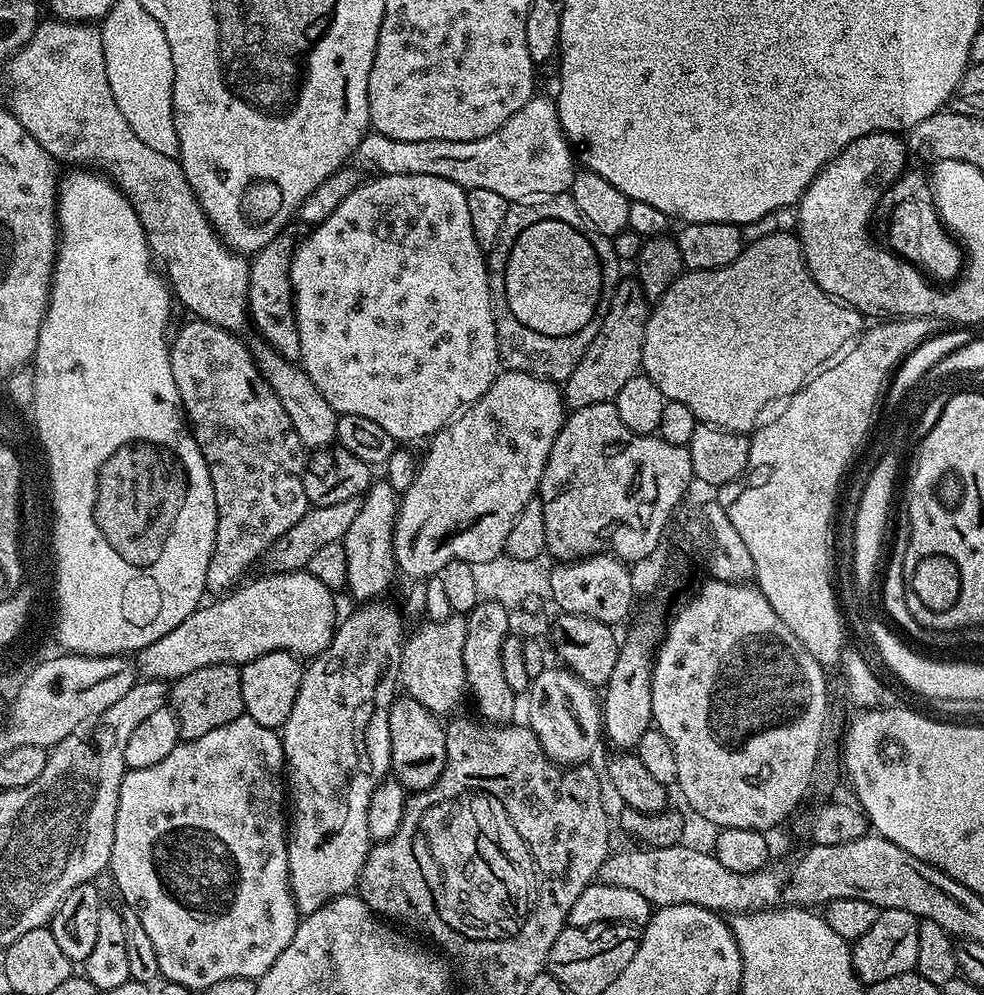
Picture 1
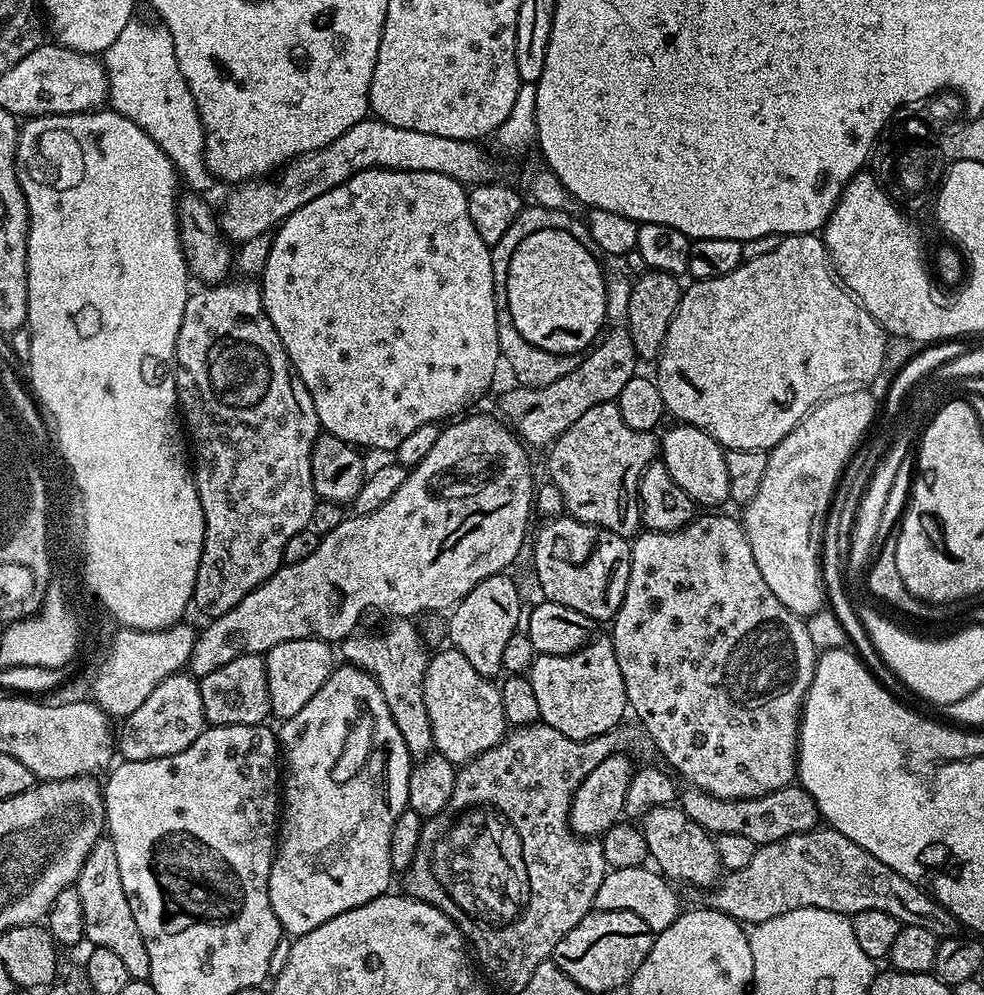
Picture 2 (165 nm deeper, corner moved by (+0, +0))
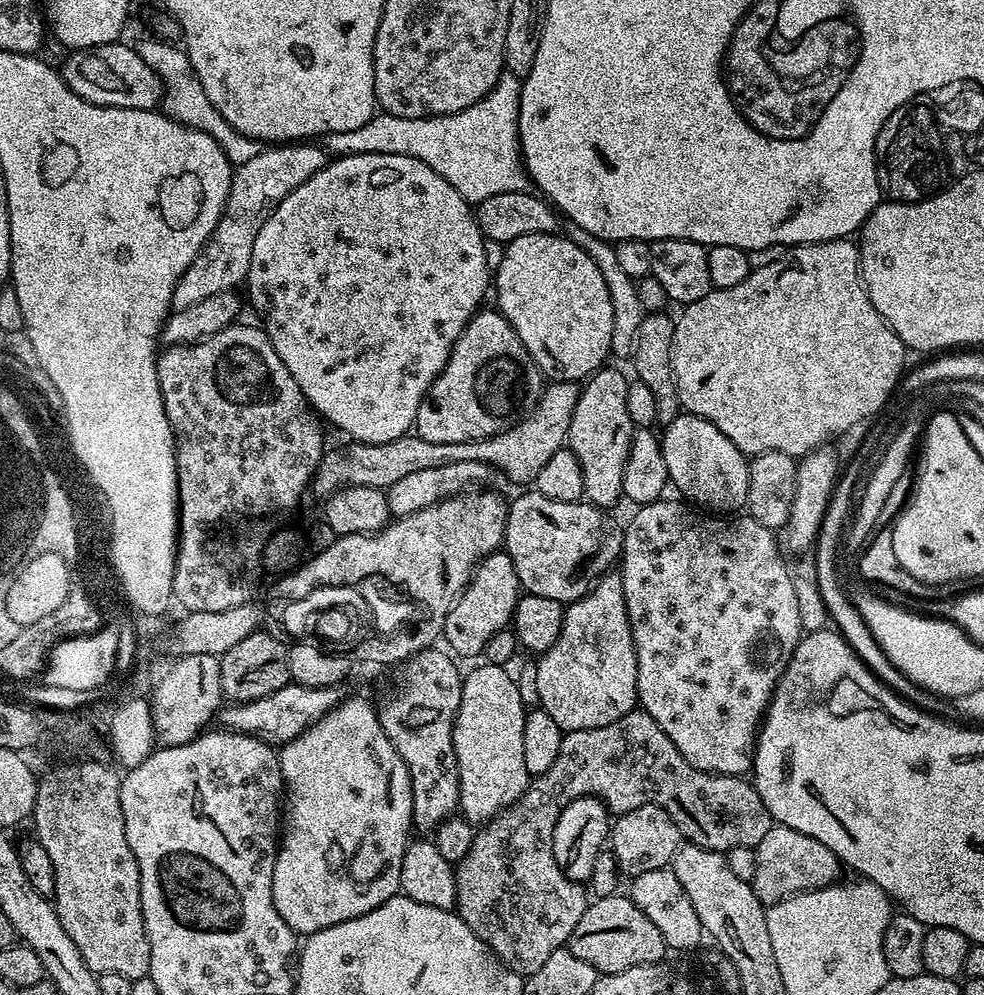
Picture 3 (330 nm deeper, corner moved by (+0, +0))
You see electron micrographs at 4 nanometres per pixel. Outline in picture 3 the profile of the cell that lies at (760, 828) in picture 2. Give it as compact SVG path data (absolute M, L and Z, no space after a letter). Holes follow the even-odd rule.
M643 710L630 711L618 718L618 722L610 722L610 726L565 732L554 766L529 783L522 799L499 812L487 826L473 835L470 850L454 868L455 911L507 968L525 978L533 976L542 967L542 962L554 954L554 950L567 945L570 934L574 934L574 926L578 926L578 916L584 913L581 885L565 882L564 871L558 866L552 849L558 814L562 814L564 807L579 796L597 796L612 814L638 810L638 806L643 804L657 804L670 814L674 826L678 826L681 837L687 843L725 854L738 846L755 848L758 842L762 842L762 834L766 834L774 823L762 798L758 798L758 790L751 779L692 768L690 762L678 754L678 746L666 738L662 726L658 726L658 722L654 722L654 718ZM548 904L553 904L568 916L536 916L536 912L546 911Z

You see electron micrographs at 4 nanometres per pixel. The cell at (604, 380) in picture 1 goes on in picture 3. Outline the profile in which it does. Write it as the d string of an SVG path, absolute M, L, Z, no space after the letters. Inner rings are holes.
M557 379L545 387L536 408L510 430L485 440L474 442L426 442L422 437L409 434L394 438L385 444L345 443L345 448L325 451L320 469L312 477L311 495L327 498L350 484L361 484L386 490L406 474L418 470L431 470L433 466L450 466L450 462L482 462L497 473L509 476L516 484L528 486L536 481L542 466L548 459L565 447L568 439L570 418L574 418L574 406L580 397L581 385L571 380Z

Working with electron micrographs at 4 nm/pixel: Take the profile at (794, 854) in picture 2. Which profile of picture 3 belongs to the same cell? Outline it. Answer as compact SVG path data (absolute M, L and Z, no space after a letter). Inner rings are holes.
M773 823L772 828L762 834L762 842L756 844L755 850L756 865L750 883L754 894L765 906L797 896L800 892L825 888L841 879L842 865L834 850L822 846L822 842L810 838L810 834L798 834L798 830L790 830L790 826Z

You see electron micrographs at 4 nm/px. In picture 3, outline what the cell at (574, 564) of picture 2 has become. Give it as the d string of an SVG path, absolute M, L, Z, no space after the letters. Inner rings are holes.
M524 490L508 506L503 551L518 570L521 589L529 596L554 598L562 605L581 600L593 584L621 559L624 528L611 511L575 500L554 502L541 492Z

